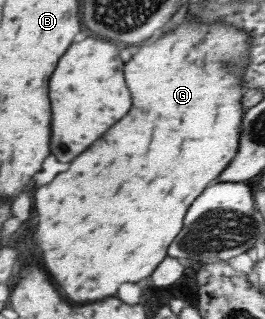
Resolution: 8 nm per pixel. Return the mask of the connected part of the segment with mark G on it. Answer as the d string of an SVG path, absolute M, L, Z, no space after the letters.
M183 21L170 29L167 35L161 35L155 43L147 45L147 47L139 47L139 51L135 53L135 57L131 57L125 67L123 67L123 77L125 77L125 85L131 93L131 111L119 121L115 123L101 139L97 139L91 147L87 147L81 155L77 155L69 169L63 171L61 175L57 175L51 183L37 187L37 191L33 193L33 205L35 205L35 213L37 213L37 223L33 227L33 235L31 235L31 243L35 247L35 251L39 251L39 259L43 269L47 271L47 275L53 279L53 283L61 289L63 297L71 303L85 303L85 301L95 301L95 299L103 299L103 297L111 297L115 293L115 289L119 287L119 283L137 283L145 277L151 275L151 269L155 269L161 259L165 257L167 245L173 241L173 237L181 231L181 221L183 215L189 207L189 203L207 187L209 181L213 181L229 163L229 159L235 155L237 151L237 137L239 137L239 121L241 121L241 96L243 96L244 88L239 83L239 76L247 64L247 50L249 50L249 35L245 31L239 31L233 25L223 25L223 23L201 23L193 21L189 23Z

